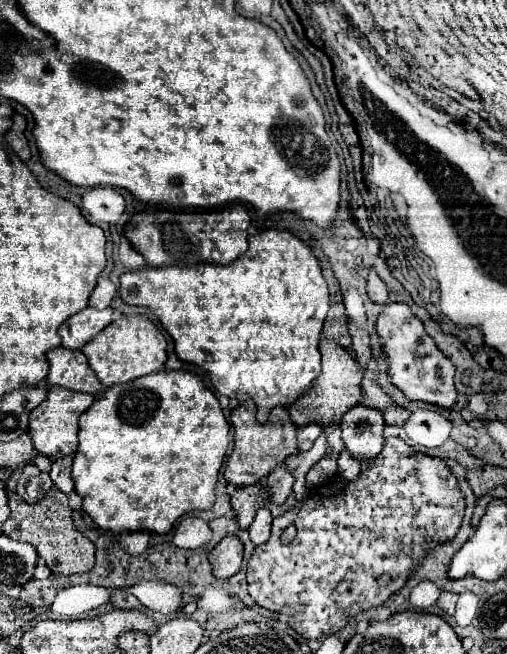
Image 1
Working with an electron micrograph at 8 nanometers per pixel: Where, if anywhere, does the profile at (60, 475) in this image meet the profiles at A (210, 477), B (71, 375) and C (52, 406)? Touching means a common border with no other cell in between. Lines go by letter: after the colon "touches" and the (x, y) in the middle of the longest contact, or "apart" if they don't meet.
A: touches (71, 472)
B: apart
C: touches (62, 457)

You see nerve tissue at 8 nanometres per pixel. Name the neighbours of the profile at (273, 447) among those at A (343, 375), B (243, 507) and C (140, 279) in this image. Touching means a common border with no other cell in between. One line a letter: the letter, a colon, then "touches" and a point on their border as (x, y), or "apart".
A: touches (290, 418)
B: touches (248, 485)
C: touches (255, 410)

